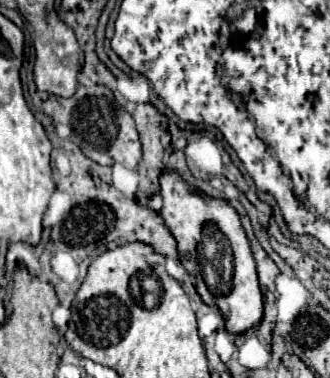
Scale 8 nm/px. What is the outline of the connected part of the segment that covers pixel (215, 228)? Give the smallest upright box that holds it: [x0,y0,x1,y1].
[159,170,263,334]

